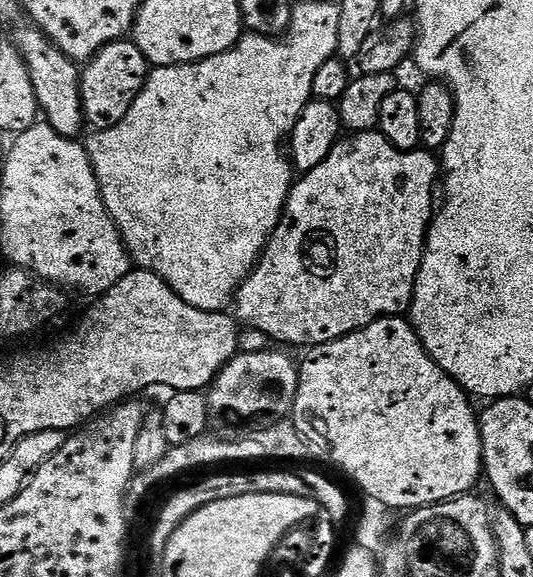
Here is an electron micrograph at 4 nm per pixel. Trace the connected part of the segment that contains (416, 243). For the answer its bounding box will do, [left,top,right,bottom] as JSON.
[233,130,441,346]

